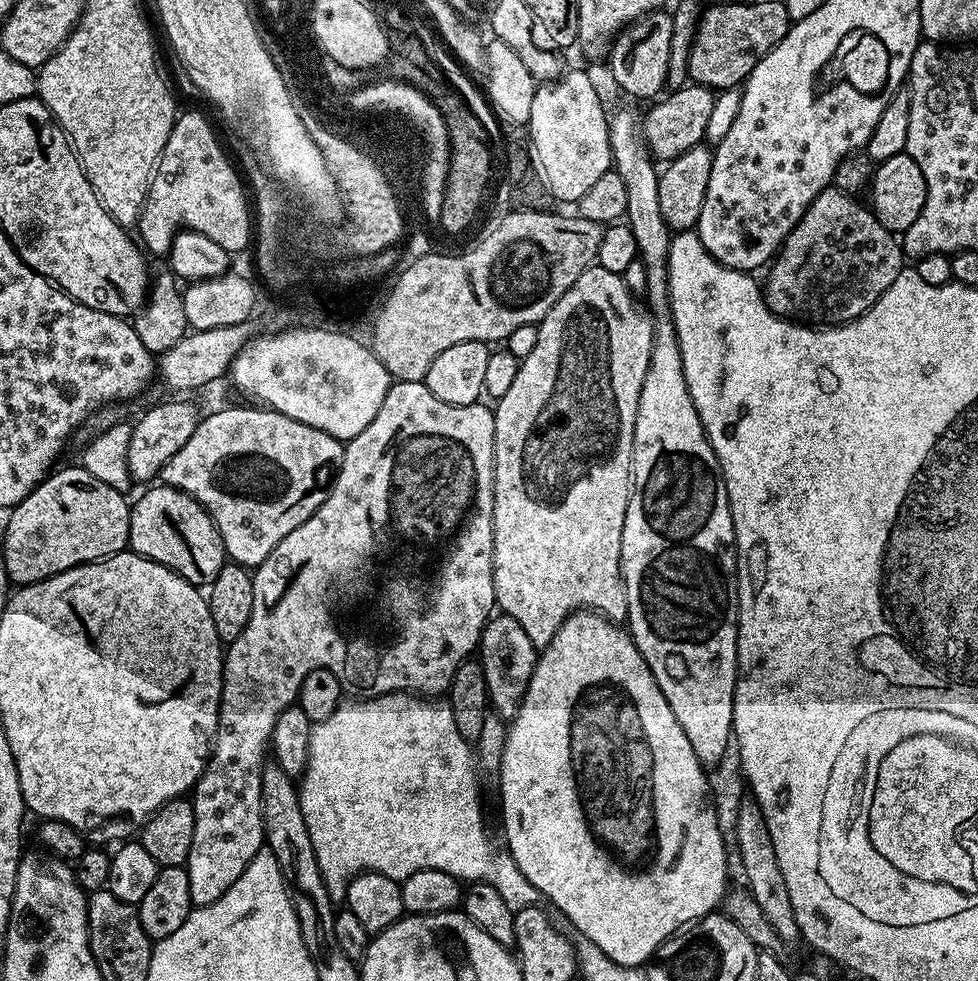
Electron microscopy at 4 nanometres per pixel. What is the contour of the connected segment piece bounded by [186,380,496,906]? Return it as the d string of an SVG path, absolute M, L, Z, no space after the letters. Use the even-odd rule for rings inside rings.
M398 380L382 401L378 414L374 414L374 422L362 430L353 440L344 444L344 457L336 478L328 490L326 502L318 506L318 510L309 520L302 522L298 530L290 530L278 546L274 546L271 554L255 569L254 610L246 630L236 640L227 645L224 656L224 685L220 691L220 713L216 738L212 741L212 755L208 757L208 765L197 782L190 799L194 810L194 842L190 842L187 870L190 878L190 898L193 905L213 904L242 878L242 870L258 854L264 839L264 815L260 809L262 798L262 770L266 757L270 752L270 741L274 722L278 722L278 714L282 710L293 707L297 703L302 678L315 668L328 668L330 674L339 678L349 693L361 697L385 696L391 692L409 694L440 694L447 693L451 680L461 663L477 651L480 635L484 625L488 623L496 608L494 594L494 578L492 577L492 515L494 514L494 466L492 465L492 447L494 446L494 412L484 402L454 406L434 398L423 380L406 382Z

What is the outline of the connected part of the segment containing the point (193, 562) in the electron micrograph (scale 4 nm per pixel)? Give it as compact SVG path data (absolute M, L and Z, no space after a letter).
M159 486L144 492L130 508L128 548L177 572L197 586L208 586L226 562L224 543L210 514L190 494Z

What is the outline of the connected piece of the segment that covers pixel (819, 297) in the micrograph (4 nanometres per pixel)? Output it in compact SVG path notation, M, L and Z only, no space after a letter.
M829 186L810 202L806 214L794 226L792 233L780 245L767 269L768 281L763 281L762 295L764 303L768 305L769 312L774 316L785 318L804 318L817 312L824 316L823 323L828 326L847 324L848 321L858 318L898 278L898 274L906 267L906 257L901 241L872 213L871 207L859 204L855 195Z

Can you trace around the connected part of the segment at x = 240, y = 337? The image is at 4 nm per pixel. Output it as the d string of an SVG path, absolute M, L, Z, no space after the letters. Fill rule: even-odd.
M251 323L238 326L218 326L218 330L202 330L201 332L189 331L178 342L178 346L172 346L170 350L159 353L158 376L164 379L164 384L172 394L188 394L195 388L204 388L212 384L220 375L231 369L233 360L248 347L253 339L254 331Z

